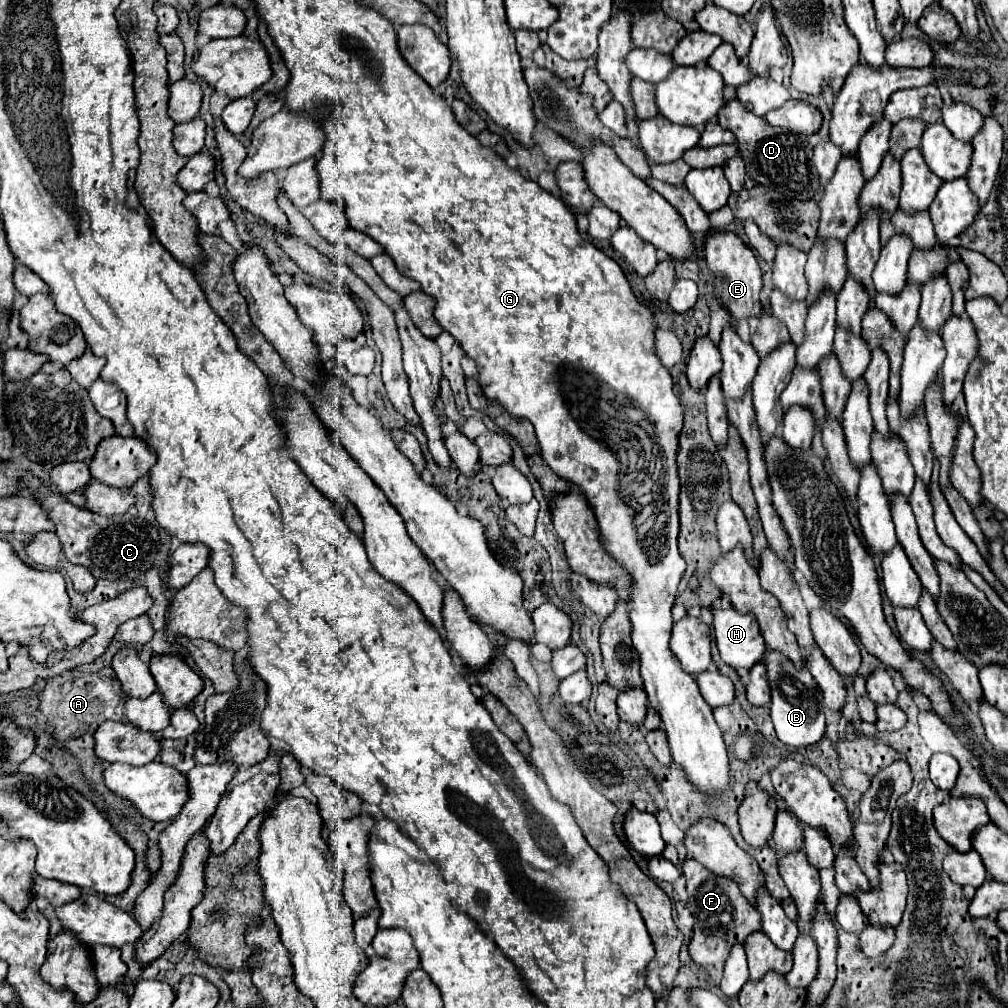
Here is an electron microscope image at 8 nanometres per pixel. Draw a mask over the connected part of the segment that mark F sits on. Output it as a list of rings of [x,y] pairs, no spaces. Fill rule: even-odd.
[[[688,860],[682,864],[682,874],[686,878],[688,892],[688,908],[694,916],[694,936],[690,940],[690,956],[698,966],[714,966],[718,962],[726,962],[728,952],[734,942],[746,944],[746,938],[760,930],[760,914],[752,904],[740,894],[738,886],[730,878],[722,878],[712,874],[708,868],[700,866],[696,860]]]

